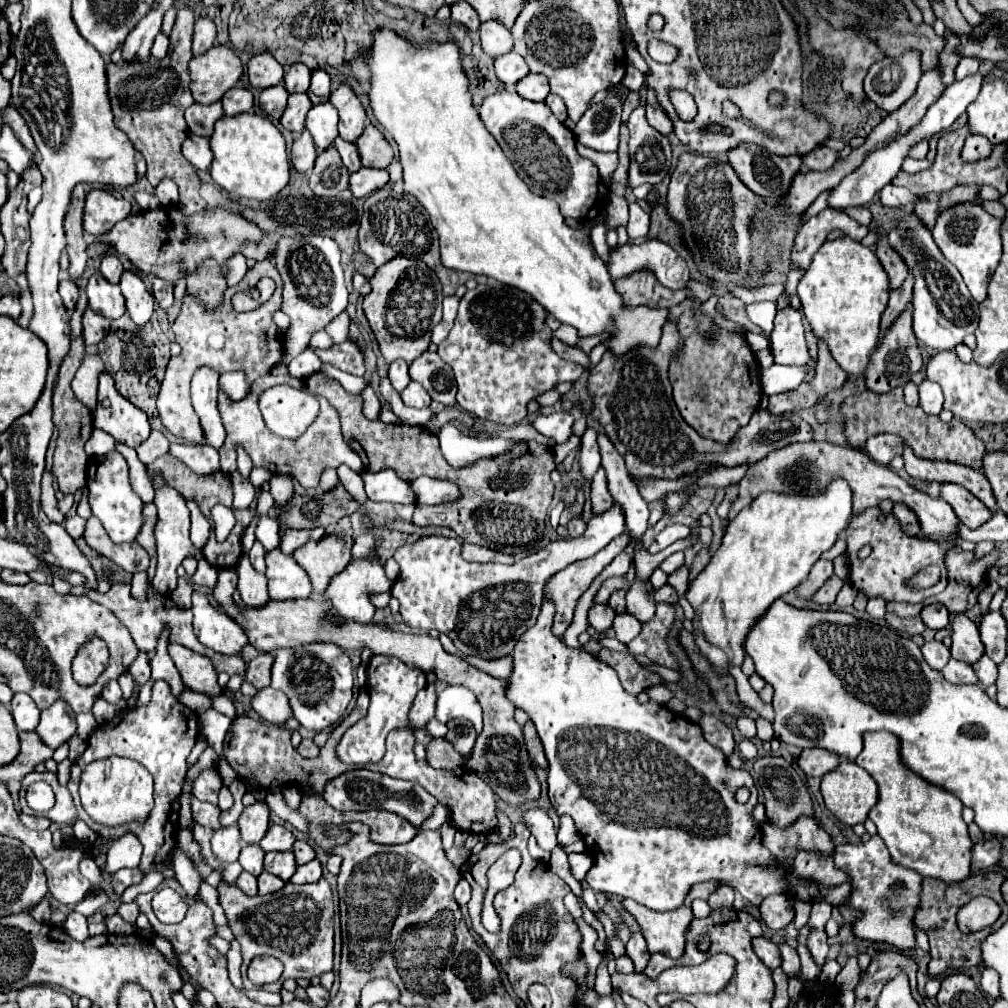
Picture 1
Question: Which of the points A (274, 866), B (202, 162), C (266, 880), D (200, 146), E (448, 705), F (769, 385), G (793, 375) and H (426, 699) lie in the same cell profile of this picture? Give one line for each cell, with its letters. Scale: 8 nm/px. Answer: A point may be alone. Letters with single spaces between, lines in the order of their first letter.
A
B D
C
E
F G
H

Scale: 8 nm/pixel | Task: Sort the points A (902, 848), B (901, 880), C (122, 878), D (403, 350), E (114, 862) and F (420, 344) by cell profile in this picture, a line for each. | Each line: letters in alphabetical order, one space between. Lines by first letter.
A
B
C
D F
E

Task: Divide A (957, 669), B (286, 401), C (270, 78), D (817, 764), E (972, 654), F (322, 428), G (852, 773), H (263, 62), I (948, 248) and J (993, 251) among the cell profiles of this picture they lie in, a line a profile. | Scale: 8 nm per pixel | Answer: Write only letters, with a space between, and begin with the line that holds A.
A
B
C H
D
E
F
G
I J

